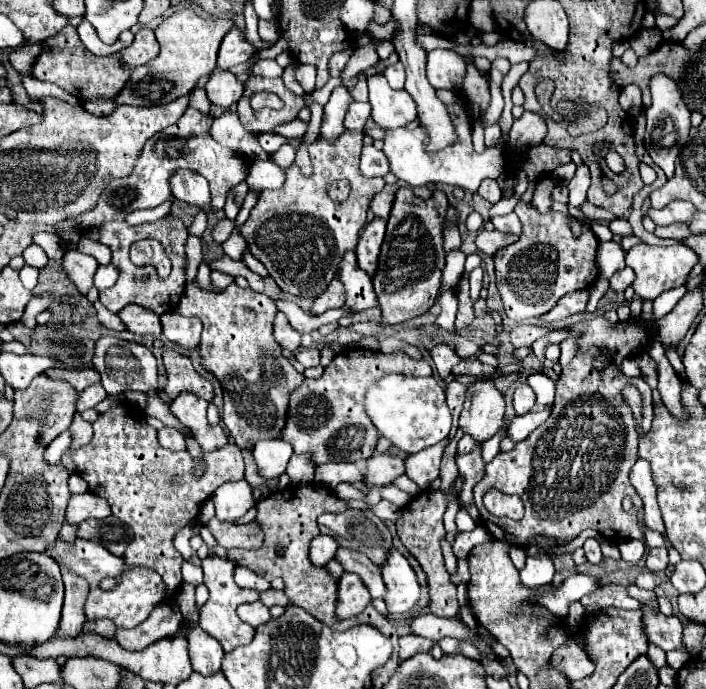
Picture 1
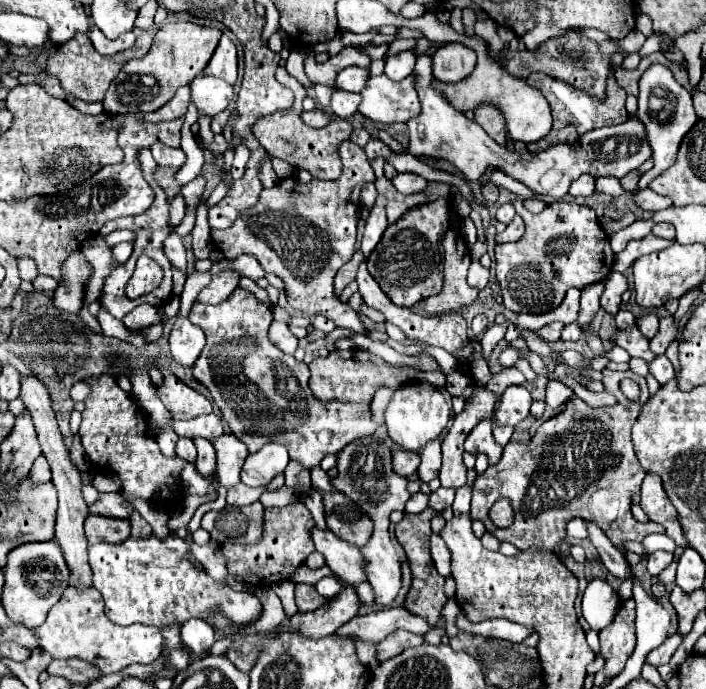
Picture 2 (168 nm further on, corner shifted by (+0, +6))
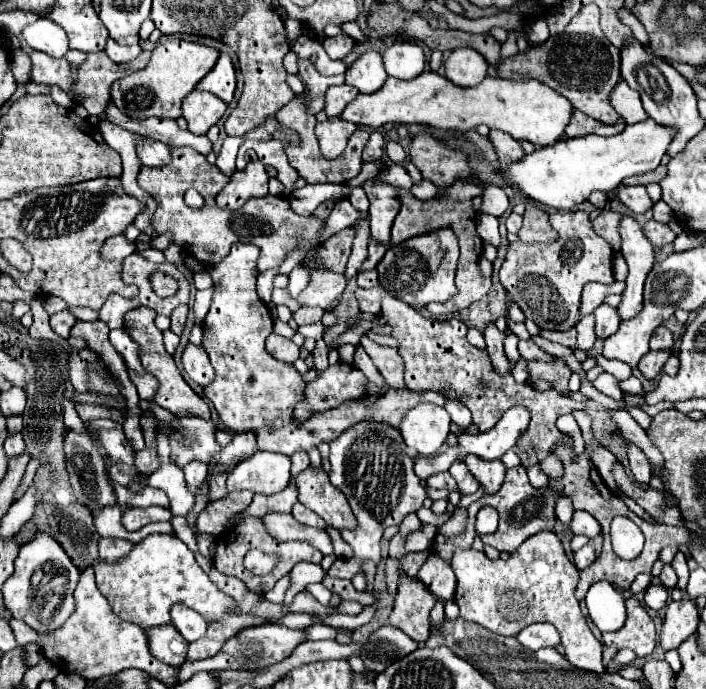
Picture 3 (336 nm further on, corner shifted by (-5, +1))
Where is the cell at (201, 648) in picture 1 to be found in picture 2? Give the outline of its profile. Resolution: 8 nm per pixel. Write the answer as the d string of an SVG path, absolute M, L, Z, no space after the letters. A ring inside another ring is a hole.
M191 618L183 622L183 642L187 648L191 648L193 654L201 656L215 644L215 632L205 620Z

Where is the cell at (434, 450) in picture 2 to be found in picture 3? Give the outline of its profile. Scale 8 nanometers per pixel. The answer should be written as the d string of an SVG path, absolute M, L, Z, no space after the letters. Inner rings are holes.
M436 473L428 481L428 487L432 489L446 489L446 491L456 491L456 481L450 473Z

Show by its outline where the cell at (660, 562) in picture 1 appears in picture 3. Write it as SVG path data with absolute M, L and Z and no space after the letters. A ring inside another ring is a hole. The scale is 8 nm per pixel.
M666 565L666 567L664 567L664 571L662 571L662 575L660 575L660 583L662 583L666 589L674 589L674 587L676 587L678 577L676 577L672 565Z

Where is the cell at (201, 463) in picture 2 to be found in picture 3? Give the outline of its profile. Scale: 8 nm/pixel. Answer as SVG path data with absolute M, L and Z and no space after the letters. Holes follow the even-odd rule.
M216 475L210 479L210 501L218 501L218 499L226 499L228 491L226 491L226 475Z

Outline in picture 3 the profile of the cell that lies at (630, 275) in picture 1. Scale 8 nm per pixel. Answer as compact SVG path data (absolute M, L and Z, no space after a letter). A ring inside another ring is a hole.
M600 305L594 311L594 319L596 319L596 339L602 339L602 341L610 337L620 325L620 319L616 317L616 309L610 305Z

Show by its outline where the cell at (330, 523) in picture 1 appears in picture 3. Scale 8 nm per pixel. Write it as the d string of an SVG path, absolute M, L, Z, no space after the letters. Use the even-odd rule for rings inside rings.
M308 467L294 477L298 487L298 501L320 515L330 527L354 529L356 519L342 491L334 487L324 469Z

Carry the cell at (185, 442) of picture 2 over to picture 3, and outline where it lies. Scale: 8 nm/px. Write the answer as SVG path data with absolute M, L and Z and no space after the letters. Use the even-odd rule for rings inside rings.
M192 461L192 465L186 465L184 467L186 485L190 487L190 491L196 491L204 483L206 473L208 473L208 467L204 463L200 463L200 461Z

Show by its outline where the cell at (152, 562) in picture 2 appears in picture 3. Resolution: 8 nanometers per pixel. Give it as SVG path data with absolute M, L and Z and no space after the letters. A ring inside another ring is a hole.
M150 535L144 541L136 543L132 553L116 565L104 561L96 563L96 583L100 593L108 599L114 613L130 623L140 627L156 627L170 623L168 609L174 603L184 603L196 609L208 623L228 617L228 611L234 609L234 599L224 595L208 575L198 567L194 553L178 539L170 535Z

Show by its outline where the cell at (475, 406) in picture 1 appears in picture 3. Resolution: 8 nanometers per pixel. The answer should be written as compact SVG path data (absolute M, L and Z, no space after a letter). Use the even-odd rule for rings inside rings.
M468 457L466 467L484 489L484 495L494 495L500 491L506 473L506 467L500 461L480 461L478 457Z

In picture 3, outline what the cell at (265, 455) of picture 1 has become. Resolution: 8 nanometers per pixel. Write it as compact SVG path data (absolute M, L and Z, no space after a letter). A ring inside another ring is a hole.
M256 451L228 475L228 491L248 489L252 493L274 495L292 481L290 459L280 453Z

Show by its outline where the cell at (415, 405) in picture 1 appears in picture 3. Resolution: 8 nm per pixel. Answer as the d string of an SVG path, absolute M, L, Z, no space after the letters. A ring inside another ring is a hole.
M420 403L400 423L404 443L420 455L436 455L450 433L450 415L444 407Z

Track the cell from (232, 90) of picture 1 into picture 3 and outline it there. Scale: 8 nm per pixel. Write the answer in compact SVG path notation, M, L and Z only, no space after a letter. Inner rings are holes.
M194 89L182 101L182 117L194 135L206 135L206 131L224 115L226 107L228 105L220 101L220 97Z

